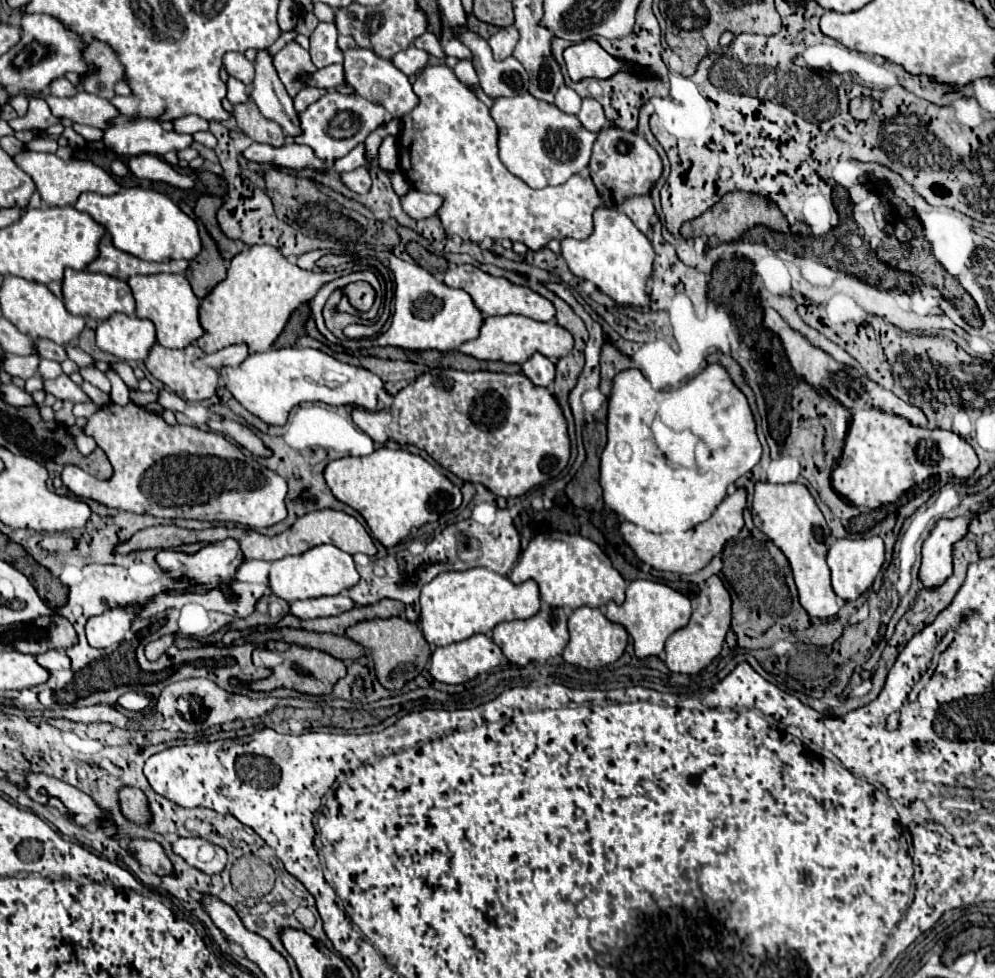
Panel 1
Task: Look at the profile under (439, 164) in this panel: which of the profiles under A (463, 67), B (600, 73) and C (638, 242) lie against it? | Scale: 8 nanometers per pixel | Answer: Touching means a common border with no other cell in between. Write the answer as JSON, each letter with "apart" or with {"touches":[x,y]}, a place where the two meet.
{"A":{"touches":[462,81]},"B":"apart","C":{"touches":[592,228]}}

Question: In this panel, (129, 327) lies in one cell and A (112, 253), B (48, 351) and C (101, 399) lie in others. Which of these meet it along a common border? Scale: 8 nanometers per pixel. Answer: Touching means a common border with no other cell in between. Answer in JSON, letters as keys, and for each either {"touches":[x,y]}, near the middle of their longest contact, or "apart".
{"A":"apart","B":"apart","C":"apart"}

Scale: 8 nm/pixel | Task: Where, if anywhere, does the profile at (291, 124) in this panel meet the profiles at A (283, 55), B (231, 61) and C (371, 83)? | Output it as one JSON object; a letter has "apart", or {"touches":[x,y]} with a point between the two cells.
{"A":{"touches":[280,79]},"B":{"touches":[254,72]},"C":"apart"}

